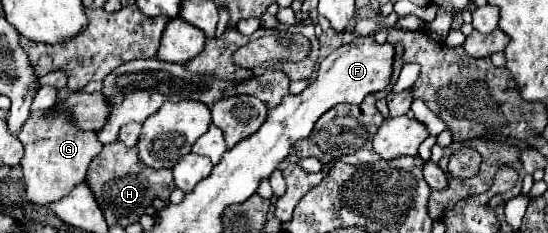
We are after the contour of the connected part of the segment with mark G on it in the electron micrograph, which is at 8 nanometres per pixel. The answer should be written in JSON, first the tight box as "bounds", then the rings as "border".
{"bounds":[18,108,102,206],"border":[[[52,108],[30,110],[26,124],[18,132],[18,138],[24,144],[22,170],[26,194],[28,200],[36,206],[50,206],[52,202],[64,198],[78,182],[86,178],[90,162],[102,150],[102,142],[98,140],[96,132],[82,132],[66,112],[54,112]]]}

